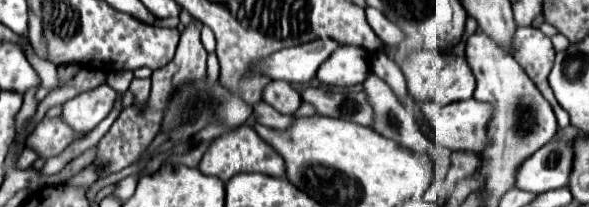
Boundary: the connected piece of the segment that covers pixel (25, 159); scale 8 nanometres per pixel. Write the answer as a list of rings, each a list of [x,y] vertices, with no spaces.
[[[25,146],[25,150],[21,152],[21,156],[19,156],[19,160],[17,160],[17,166],[19,166],[19,168],[29,168],[37,158],[39,158],[39,154],[37,154],[35,150],[31,150],[29,146]]]

